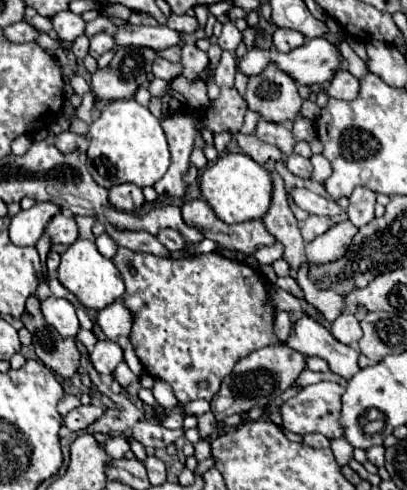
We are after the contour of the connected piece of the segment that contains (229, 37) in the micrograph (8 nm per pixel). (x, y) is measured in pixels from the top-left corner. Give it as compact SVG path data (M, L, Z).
M231 21L223 23L223 31L221 31L221 35L219 35L219 45L221 45L221 49L233 53L241 41L243 41L243 31L239 31L239 29L235 27L235 23L231 23Z

